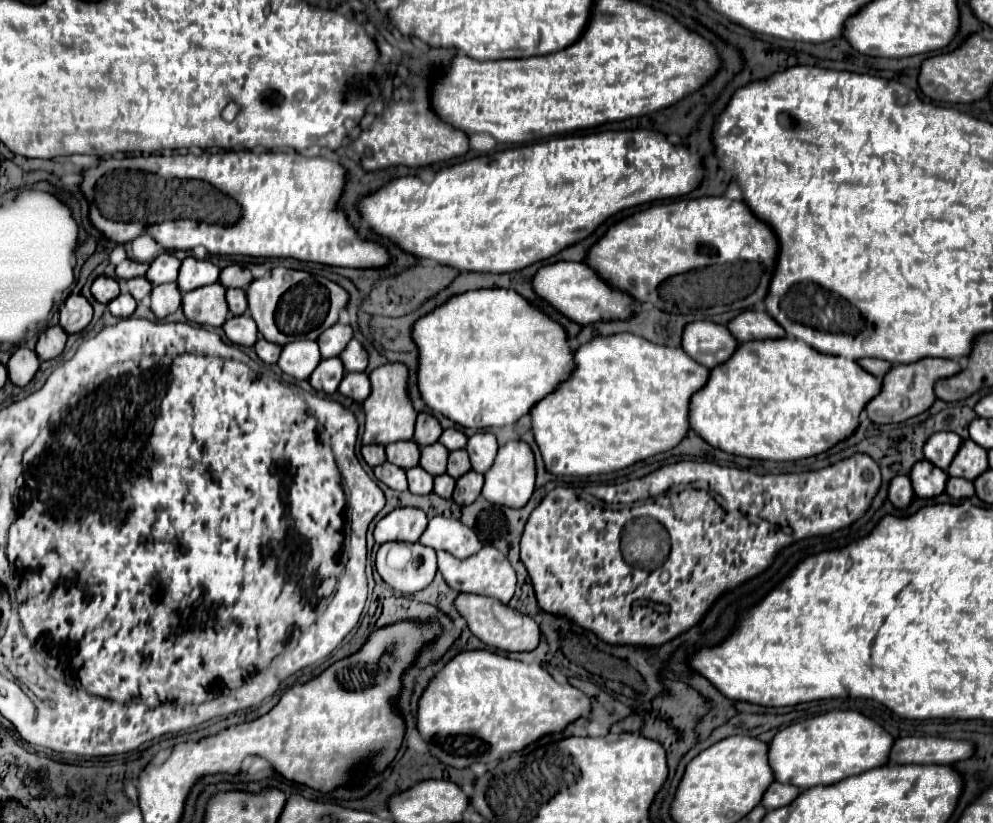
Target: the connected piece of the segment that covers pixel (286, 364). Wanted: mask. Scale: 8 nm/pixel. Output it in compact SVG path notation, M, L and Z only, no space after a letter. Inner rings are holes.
M291 342L283 348L279 358L279 368L297 380L309 380L313 370L321 362L321 352L317 342Z

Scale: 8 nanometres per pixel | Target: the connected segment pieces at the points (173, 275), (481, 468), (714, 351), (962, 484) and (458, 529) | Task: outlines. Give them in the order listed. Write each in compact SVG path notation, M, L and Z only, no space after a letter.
M167 252L159 254L147 270L147 280L155 286L165 284L165 282L173 282L173 280L177 280L179 266L181 266L181 260L177 256L167 254Z
M477 432L467 442L467 452L471 458L471 466L475 472L487 472L493 466L493 460L497 456L499 444L497 438L491 432Z
M709 320L691 322L683 332L683 350L707 368L727 362L737 346L739 342L727 326Z
M949 478L949 482L947 482L947 494L953 500L965 500L965 498L971 498L975 494L975 488L973 488L971 482L967 482L963 478Z
M435 516L429 520L427 530L421 534L421 542L435 550L445 550L461 560L477 554L483 546L471 528L445 516Z

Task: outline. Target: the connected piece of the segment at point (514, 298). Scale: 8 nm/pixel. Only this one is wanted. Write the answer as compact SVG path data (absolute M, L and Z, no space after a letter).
M505 288L473 290L449 298L443 306L415 322L413 340L419 348L417 378L425 404L435 414L443 414L455 424L473 430L515 424L539 400L567 382L575 370L575 352L569 346L567 330L547 316L543 308Z

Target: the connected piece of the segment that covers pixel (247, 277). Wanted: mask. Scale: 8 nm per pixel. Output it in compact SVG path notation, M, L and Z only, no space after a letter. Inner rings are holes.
M231 264L231 266L227 266L227 268L221 270L219 282L221 282L225 288L243 288L243 286L249 286L249 284L253 282L253 274L251 274L249 268Z

